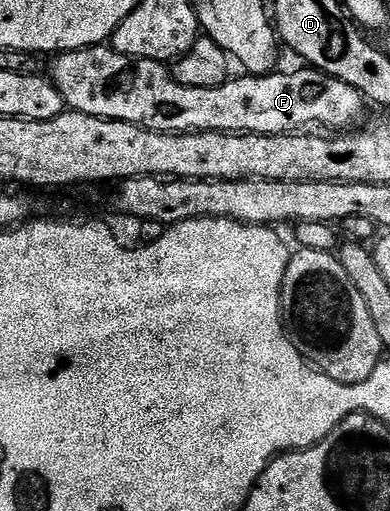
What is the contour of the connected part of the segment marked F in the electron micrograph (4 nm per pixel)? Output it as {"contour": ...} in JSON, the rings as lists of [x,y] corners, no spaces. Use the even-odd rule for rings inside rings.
{"contour":[[[110,45],[85,47],[79,51],[63,51],[54,61],[48,78],[62,95],[62,100],[66,102],[69,110],[101,119],[134,123],[149,131],[232,131],[243,135],[284,135],[317,128],[314,126],[319,123],[322,127],[331,127],[331,132],[346,133],[357,128],[367,118],[367,100],[362,98],[362,94],[355,87],[339,79],[333,79],[323,71],[313,69],[279,70],[277,73],[260,76],[246,73],[241,76],[243,79],[231,77],[212,89],[196,89],[192,85],[177,83],[167,64],[157,63],[151,59],[128,57],[124,53],[116,53]]]}

